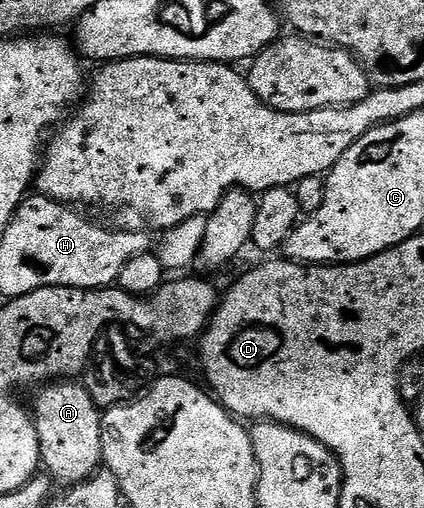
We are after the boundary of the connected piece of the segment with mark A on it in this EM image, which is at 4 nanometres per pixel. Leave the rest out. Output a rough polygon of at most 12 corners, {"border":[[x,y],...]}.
{"border":[[79,383],[38,390],[41,465],[63,487],[101,465],[101,410]]}

